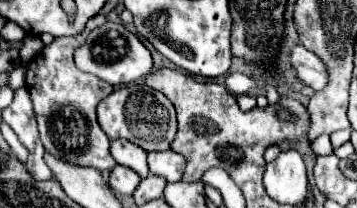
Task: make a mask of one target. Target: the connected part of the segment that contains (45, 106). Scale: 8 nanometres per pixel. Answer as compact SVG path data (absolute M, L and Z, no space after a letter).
M84 31L72 37L54 37L54 41L26 65L26 87L32 95L44 149L68 163L110 171L116 161L110 155L110 139L96 121L96 107L114 91L114 87L76 69L72 53L84 41Z

